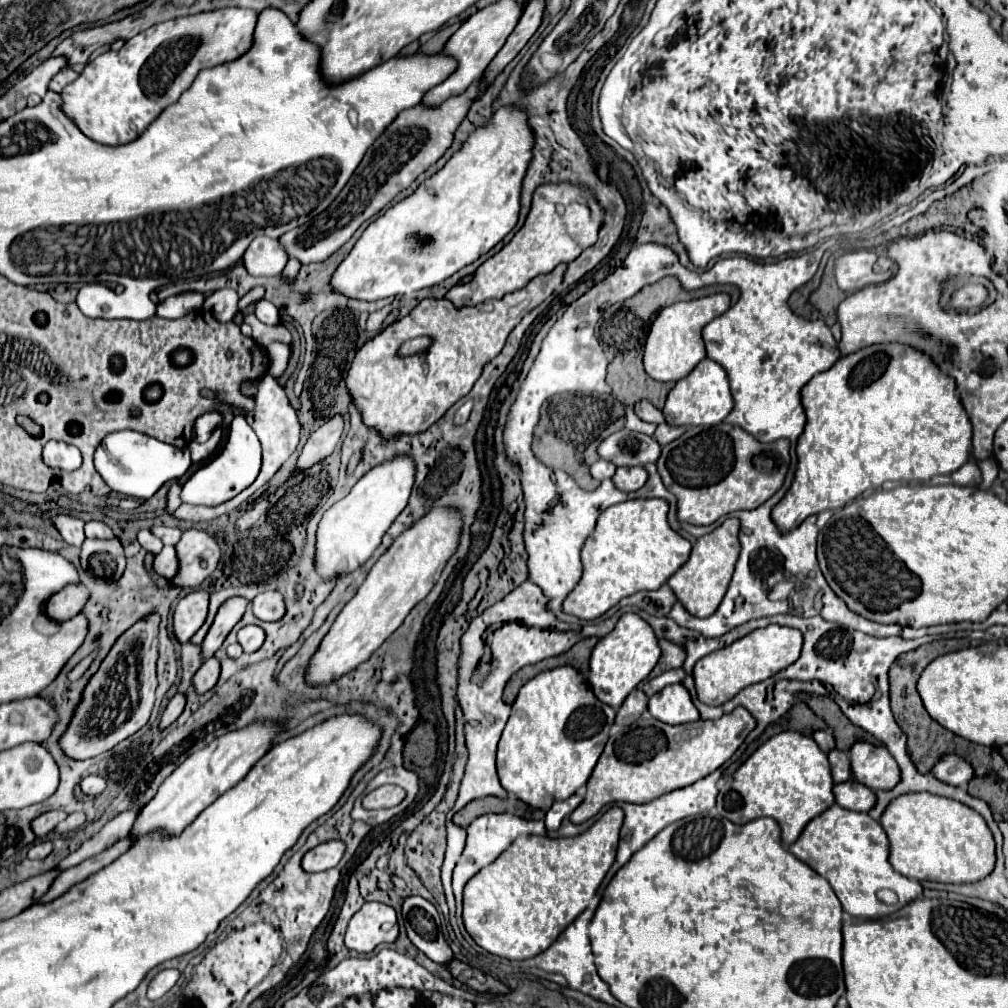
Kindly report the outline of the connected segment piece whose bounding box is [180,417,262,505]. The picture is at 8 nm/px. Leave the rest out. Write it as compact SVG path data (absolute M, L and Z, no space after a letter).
M234 417L228 433L228 441L224 451L212 459L208 465L200 467L182 487L182 501L184 503L194 503L194 505L220 505L228 501L230 497L238 495L242 489L254 483L258 471L260 471L260 459L262 459L262 449L256 433L252 427L246 423L244 417Z

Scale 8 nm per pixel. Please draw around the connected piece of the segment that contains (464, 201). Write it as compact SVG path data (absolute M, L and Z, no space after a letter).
M506 105L494 111L490 121L470 133L460 151L456 151L436 175L426 179L410 197L390 207L384 215L380 215L364 229L350 255L335 270L331 287L346 297L378 301L386 297L414 293L422 287L438 285L462 267L486 255L518 223L520 189L526 177L526 169L530 167L532 147L534 133L528 123L526 109L518 105Z

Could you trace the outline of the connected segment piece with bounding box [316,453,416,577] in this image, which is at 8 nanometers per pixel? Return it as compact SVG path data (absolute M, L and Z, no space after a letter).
M400 453L398 457L370 469L344 499L324 513L316 533L316 567L322 577L354 571L378 549L382 535L390 529L410 499L414 473L414 457Z

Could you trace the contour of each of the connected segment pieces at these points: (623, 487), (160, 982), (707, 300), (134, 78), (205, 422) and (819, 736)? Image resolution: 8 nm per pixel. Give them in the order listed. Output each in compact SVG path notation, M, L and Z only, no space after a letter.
M618 467L612 481L620 491L638 491L648 481L648 473L644 467Z
M164 969L164 971L160 971L160 973L152 979L152 983L150 983L150 987L148 987L148 999L156 1001L156 999L160 999L162 995L166 995L166 993L176 985L178 977L180 977L180 971L178 971L178 969Z
M716 293L686 303L674 303L662 309L652 323L644 349L644 369L656 381L680 381L706 357L706 347L702 341L702 329L718 315L730 309L730 295Z
M226 7L226 9L196 13L188 17L176 17L152 25L150 29L126 41L120 51L106 51L104 55L92 59L82 71L82 75L74 83L66 85L64 91L60 93L62 109L74 121L74 125L96 143L126 145L136 137L140 137L168 105L176 103L180 99L180 93L184 93L194 83L194 77L202 69L210 69L226 61L234 61L242 57L242 53L248 53L250 45L254 45L256 23L258 23L258 11Z
M208 413L208 415L202 415L196 425L194 425L194 441L198 443L206 443L208 437L212 435L212 431L220 427L220 413Z
M830 729L816 731L816 733L812 735L812 739L820 745L820 749L822 749L824 753L828 753L830 749L836 749L836 741L834 741L834 735L832 735L832 731L830 731Z

